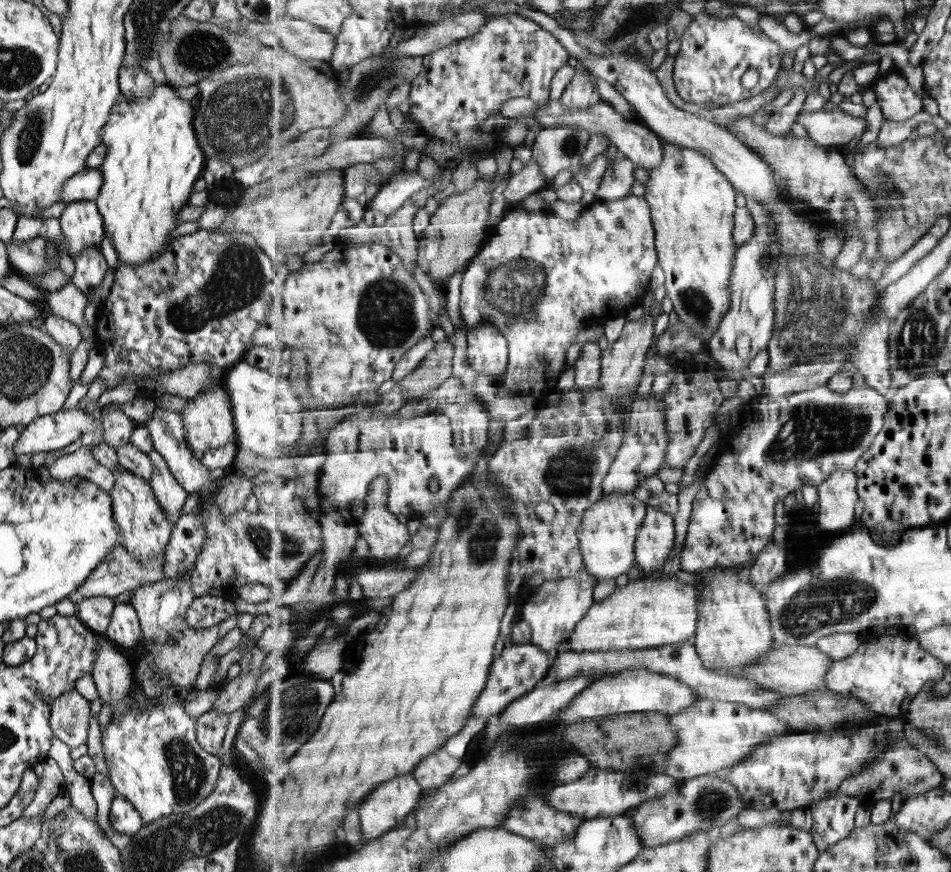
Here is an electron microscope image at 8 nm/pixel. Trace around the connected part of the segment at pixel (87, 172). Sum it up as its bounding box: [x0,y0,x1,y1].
[57,168,101,204]

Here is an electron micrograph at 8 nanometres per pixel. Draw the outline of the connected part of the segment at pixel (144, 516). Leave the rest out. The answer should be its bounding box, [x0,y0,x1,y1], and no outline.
[109,470,175,564]

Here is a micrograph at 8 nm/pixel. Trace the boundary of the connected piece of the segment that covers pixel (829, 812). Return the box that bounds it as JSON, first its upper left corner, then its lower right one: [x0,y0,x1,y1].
[811,791,863,851]

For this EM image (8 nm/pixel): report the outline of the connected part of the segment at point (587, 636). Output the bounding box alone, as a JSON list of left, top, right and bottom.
[565,579,702,652]

